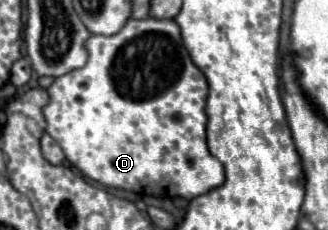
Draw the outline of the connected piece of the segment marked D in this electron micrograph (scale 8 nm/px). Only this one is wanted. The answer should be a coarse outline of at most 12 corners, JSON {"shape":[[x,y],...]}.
{"shape":[[173,19],[85,41],[47,133],[85,177],[195,199],[205,73]]}

